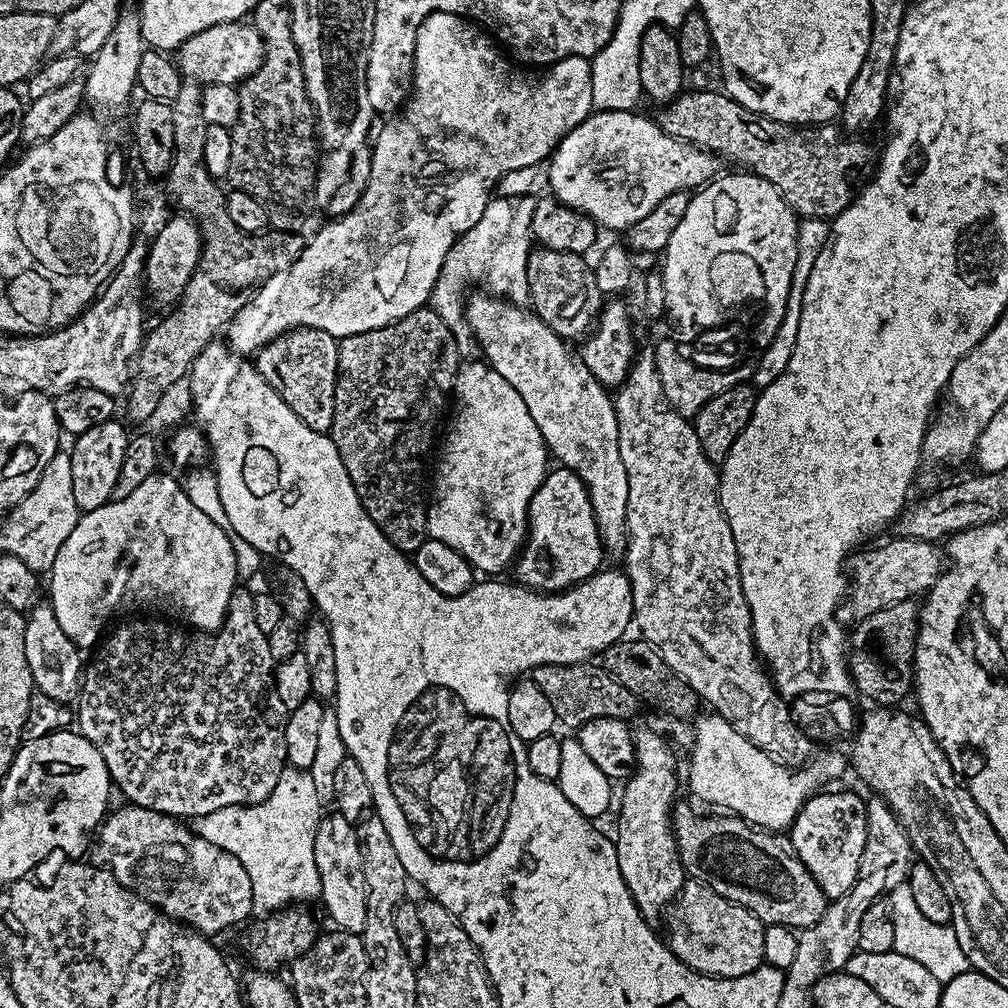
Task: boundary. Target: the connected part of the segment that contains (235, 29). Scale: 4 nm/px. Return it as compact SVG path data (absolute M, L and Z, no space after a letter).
M237 22L210 26L202 34L194 34L182 42L174 56L176 67L185 81L206 84L239 85L247 76L253 76L264 61L264 40L258 34L255 23Z

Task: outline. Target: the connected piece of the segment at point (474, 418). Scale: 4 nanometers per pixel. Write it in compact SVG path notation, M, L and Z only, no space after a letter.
M472 358L467 362L461 363L458 374L456 375L456 381L452 387L452 396L454 397L454 408L456 404L456 412L460 416L453 418L452 425L448 428L448 433L446 433L445 436L443 433L442 436L442 444L444 440L444 449L441 450L440 461L436 464L436 489L434 489L433 492L431 489L431 503L428 504L428 536L438 542L446 542L446 546L454 546L454 550L458 550L458 554L462 554L462 558L466 558L472 563L472 567L477 573L488 572L484 574L500 574L500 571L502 571L508 563L509 567L509 565L519 557L526 543L528 534L527 504L534 498L538 486L543 482L545 476L547 476L550 471L550 453L548 445L545 444L542 434L538 430L538 426L534 426L534 418L528 416L526 402L522 402L518 390L514 390L514 386L510 386L510 382L506 382L506 378L502 378L502 374L498 374L498 370L494 370L483 359Z

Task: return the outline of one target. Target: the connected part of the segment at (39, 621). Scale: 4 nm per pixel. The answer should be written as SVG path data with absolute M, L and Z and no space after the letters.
M41 602L26 616L26 662L30 662L30 674L35 691L42 692L58 702L68 704L77 699L82 683L81 649L58 626L51 603Z

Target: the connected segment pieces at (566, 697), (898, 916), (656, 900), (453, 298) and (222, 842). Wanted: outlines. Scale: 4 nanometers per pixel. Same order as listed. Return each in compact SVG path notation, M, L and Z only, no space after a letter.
M596 662L539 664L537 668L532 669L530 678L534 682L534 686L538 686L538 690L542 690L542 694L546 694L550 706L554 706L557 721L572 730L579 730L586 722L590 722L594 718L614 718L628 722L631 721L631 716L642 707L641 701L635 694L626 690L626 686L622 686L622 682L615 680L605 668Z
M908 883L894 886L894 890L888 893L886 899L894 914L893 952L906 954L906 958L914 958L914 962L926 966L926 970L930 970L930 974L934 974L934 978L942 982L958 978L958 974L969 971L970 965L962 946L958 946L956 931L947 924L930 922L930 918L921 914Z
M636 728L632 733L632 741L636 747L636 768L632 775L628 777L626 783L623 785L624 793L619 793L618 808L620 804L620 817L616 820L616 832L614 831L614 843L616 845L616 853L618 854L618 870L622 870L622 878L626 882L626 886L630 890L630 894L634 898L634 902L638 906L638 910L644 916L645 920L649 922L656 922L656 919L665 915L666 909L675 901L676 897L680 895L686 883L686 873L684 864L680 860L680 851L676 845L676 833L672 830L672 809L676 796L676 756L672 753L672 748L668 745L668 740L660 732L655 732L652 728Z
M498 196L489 199L486 210L482 210L482 218L478 218L478 222L474 222L474 226L470 226L470 230L466 230L466 234L454 242L450 254L446 254L446 262L442 262L438 282L432 291L430 306L439 314L442 322L450 326L461 357L464 358L471 357L478 348L476 338L464 317L468 284L476 284L472 286L479 286L510 304L524 306L529 303L526 266L530 245L533 243L532 219L537 197Z
M286 766L279 775L278 783L263 802L258 804L239 804L214 810L211 814L195 817L192 829L196 835L212 845L226 849L234 854L246 868L250 876L252 909L260 916L269 915L284 907L317 899L321 892L321 879L314 861L314 838L322 819L323 804L318 798L311 771Z

